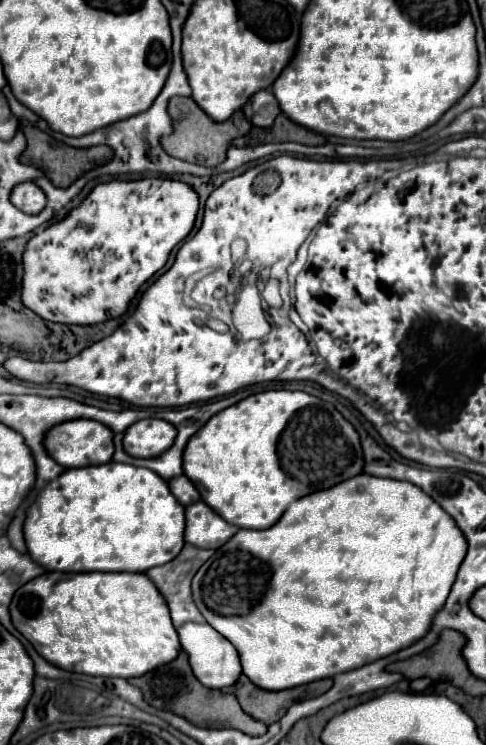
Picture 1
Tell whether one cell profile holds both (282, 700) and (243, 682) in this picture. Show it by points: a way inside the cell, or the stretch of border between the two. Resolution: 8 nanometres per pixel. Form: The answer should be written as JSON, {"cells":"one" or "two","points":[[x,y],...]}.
{"cells":"one","points":[[275,700]]}

